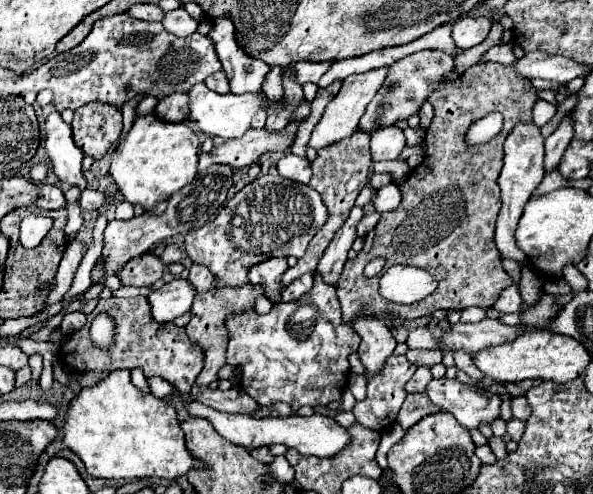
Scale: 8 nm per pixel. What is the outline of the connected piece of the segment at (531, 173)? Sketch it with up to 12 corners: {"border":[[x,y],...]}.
{"border":[[520,122],[504,142],[502,210],[494,242],[504,258],[526,254],[514,230],[544,178],[544,138]]}

